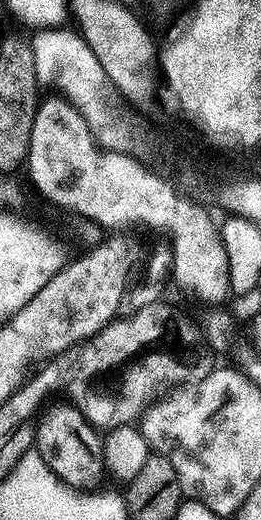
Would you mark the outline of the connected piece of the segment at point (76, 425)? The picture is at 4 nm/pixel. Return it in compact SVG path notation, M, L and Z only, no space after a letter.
M59 403L47 409L38 416L35 425L34 450L39 452L45 465L53 469L62 483L68 483L76 489L98 488L102 484L99 482L105 479L100 432L86 419L79 407L71 403Z

